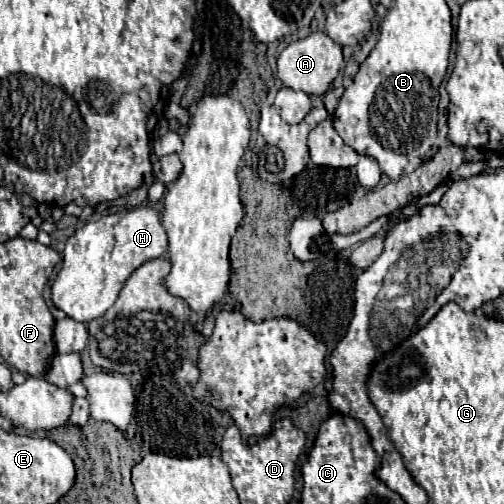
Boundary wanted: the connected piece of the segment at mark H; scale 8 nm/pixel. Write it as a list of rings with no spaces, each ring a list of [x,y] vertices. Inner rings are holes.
[[[141,205],[113,215],[103,215],[97,221],[85,223],[65,243],[63,267],[51,287],[53,303],[75,321],[89,323],[101,317],[115,301],[127,277],[145,261],[165,257],[167,235],[159,213],[151,205]]]

